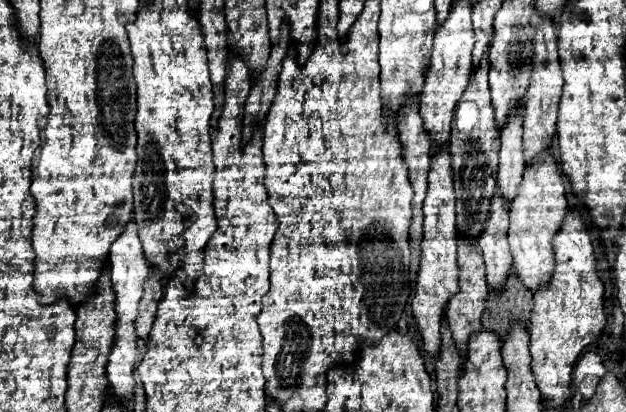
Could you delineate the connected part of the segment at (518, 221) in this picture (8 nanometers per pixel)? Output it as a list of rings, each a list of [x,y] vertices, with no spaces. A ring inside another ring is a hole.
[[[543,152],[543,156],[543,160],[535,160],[535,166],[525,168],[523,184],[519,186],[519,194],[509,210],[509,246],[513,254],[513,272],[531,292],[545,288],[551,282],[551,274],[555,268],[553,236],[559,232],[569,210],[559,166],[549,152]]]

